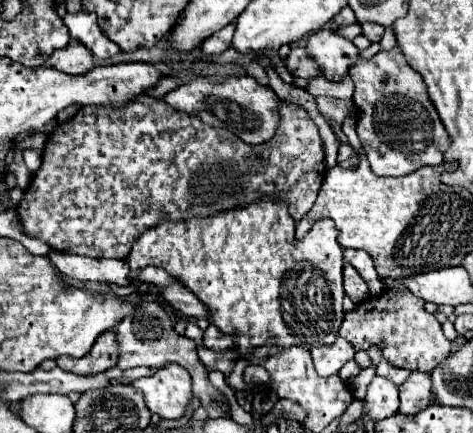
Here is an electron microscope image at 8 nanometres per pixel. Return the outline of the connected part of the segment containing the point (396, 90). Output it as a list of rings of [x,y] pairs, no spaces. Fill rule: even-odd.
[[[398,46],[389,51],[381,50],[372,59],[358,59],[358,63],[350,69],[350,77],[356,87],[352,99],[360,113],[356,119],[356,131],[358,131],[358,137],[362,141],[362,147],[366,151],[368,163],[374,173],[400,177],[400,175],[408,175],[424,165],[440,165],[444,161],[444,151],[450,145],[450,137],[448,137],[432,101],[428,99],[424,79],[408,65],[408,61],[404,59]]]

